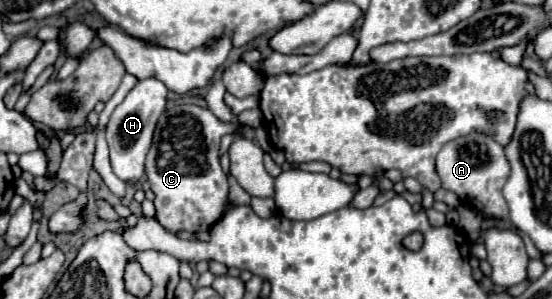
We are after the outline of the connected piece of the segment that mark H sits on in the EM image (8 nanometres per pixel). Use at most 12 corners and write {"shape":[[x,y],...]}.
{"shape":[[141,79],[113,111],[113,173],[137,185],[167,87]]}

